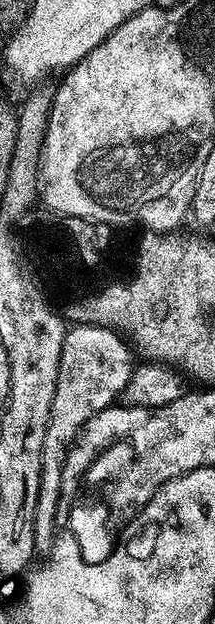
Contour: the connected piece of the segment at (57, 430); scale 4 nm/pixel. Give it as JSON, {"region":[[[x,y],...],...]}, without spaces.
{"region":[[[82,325],[66,329],[59,360],[57,387],[43,440],[41,483],[39,500],[35,504],[33,533],[38,547],[48,548],[53,544],[55,537],[53,525],[57,522],[57,505],[61,502],[61,489],[63,489],[61,472],[64,469],[67,449],[71,441],[78,437],[85,423],[91,421],[93,415],[98,414],[100,410],[106,410],[108,406],[118,401],[135,365],[135,358],[132,357],[134,358],[134,355],[126,339],[115,330]]]}

